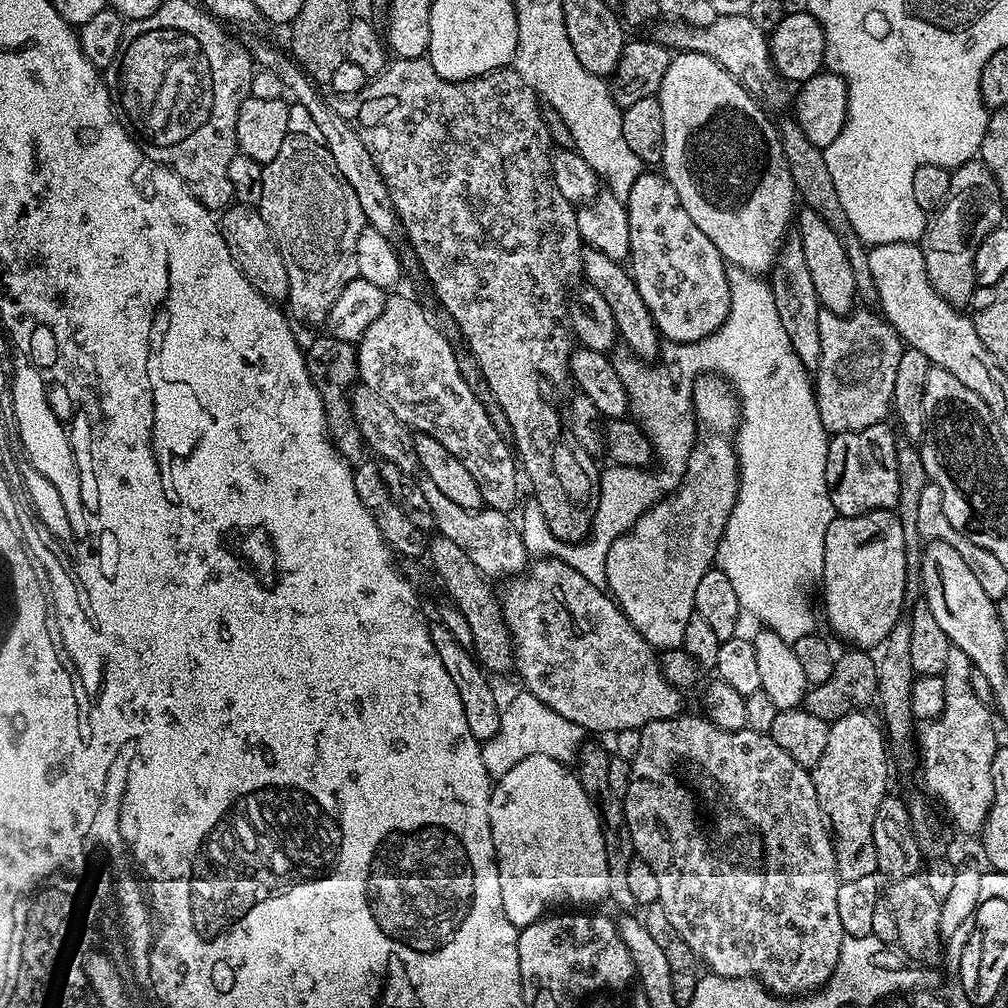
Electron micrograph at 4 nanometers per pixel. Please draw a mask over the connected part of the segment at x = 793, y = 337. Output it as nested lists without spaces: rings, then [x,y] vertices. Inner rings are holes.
[[[789,233],[777,256],[770,273],[770,287],[774,294],[778,318],[781,319],[790,344],[794,347],[804,367],[814,370],[820,361],[821,339],[818,333],[818,314],[822,311],[820,299],[815,293],[814,282],[811,281],[810,270],[807,269],[805,254],[802,251],[799,233]]]

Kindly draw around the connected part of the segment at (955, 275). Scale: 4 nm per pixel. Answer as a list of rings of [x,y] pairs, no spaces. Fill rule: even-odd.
[[[979,159],[968,160],[952,172],[948,199],[945,200],[944,205],[939,208],[935,215],[929,219],[933,220],[929,222],[924,237],[919,237],[918,240],[926,262],[928,282],[934,286],[934,290],[939,296],[946,298],[951,304],[957,306],[967,305],[971,301],[972,294],[978,287],[976,275],[974,274],[976,251],[982,242],[982,238],[986,238],[986,234],[990,234],[1005,223],[1004,212],[1006,212],[1006,206],[1000,197],[998,182],[991,170],[985,168]]]

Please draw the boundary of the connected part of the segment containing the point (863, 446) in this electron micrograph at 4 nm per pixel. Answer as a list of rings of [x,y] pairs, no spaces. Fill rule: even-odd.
[[[887,423],[866,426],[866,430],[835,433],[828,441],[826,454],[826,490],[837,516],[857,516],[874,510],[895,509],[900,493],[898,482],[897,433],[888,429]]]

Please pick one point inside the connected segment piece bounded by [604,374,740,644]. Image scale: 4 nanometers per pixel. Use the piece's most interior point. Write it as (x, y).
(652, 569)

